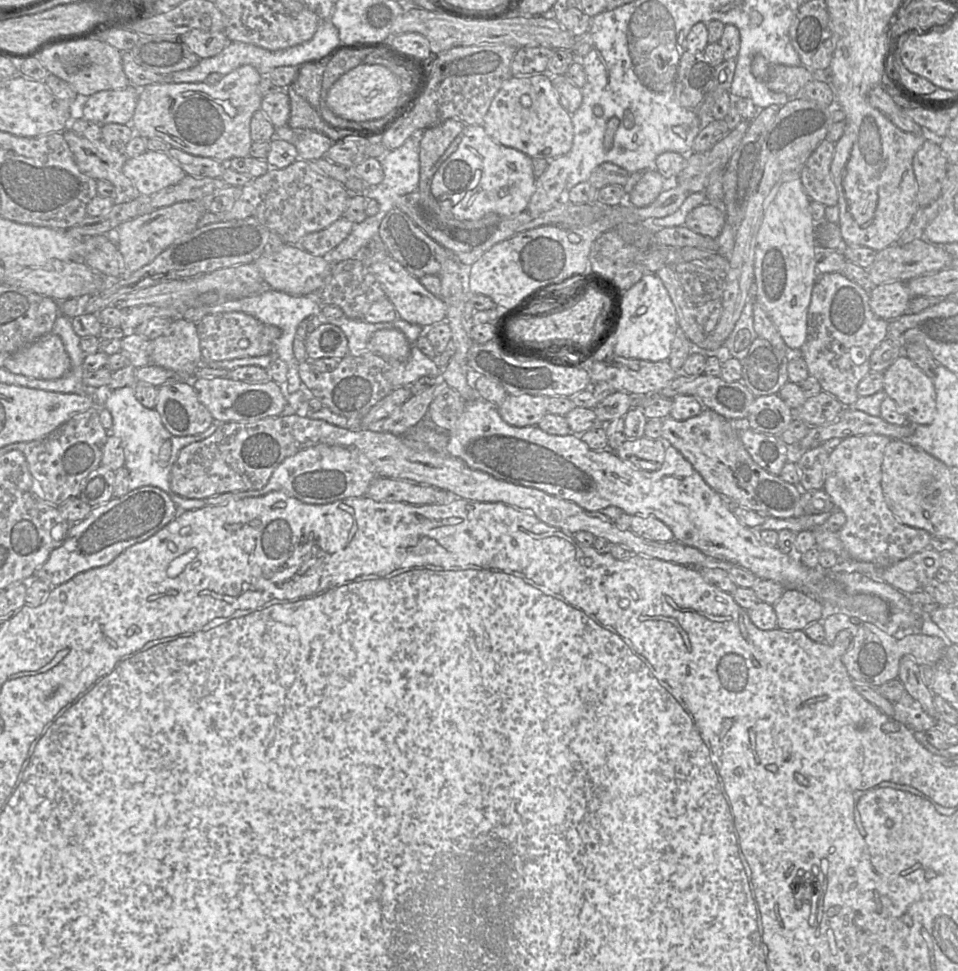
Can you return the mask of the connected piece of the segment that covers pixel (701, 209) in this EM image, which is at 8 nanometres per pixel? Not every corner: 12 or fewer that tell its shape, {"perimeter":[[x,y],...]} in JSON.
{"perimeter":[[705,202],[688,213],[685,225],[716,239],[724,210]]}

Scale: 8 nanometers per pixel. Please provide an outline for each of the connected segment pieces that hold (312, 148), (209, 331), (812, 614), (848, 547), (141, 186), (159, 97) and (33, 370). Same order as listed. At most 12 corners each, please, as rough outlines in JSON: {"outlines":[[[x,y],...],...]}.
{"outlines":[[[275,129],[272,140],[293,144],[299,159],[326,156],[335,143],[325,134]],[[244,312],[196,323],[202,364],[274,353],[281,329]],[[785,589],[773,607],[777,628],[804,630],[827,612],[819,600]],[[890,439],[840,441],[823,490],[850,558],[888,567],[933,536],[902,524],[881,487]],[[167,153],[127,158],[123,173],[139,195],[155,194],[186,176]],[[262,75],[139,90],[136,135],[228,163],[249,156]],[[51,332],[11,355],[3,368],[55,380],[71,360]]]}

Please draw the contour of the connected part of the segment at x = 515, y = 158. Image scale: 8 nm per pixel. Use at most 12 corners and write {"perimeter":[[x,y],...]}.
{"perimeter":[[465,125],[430,191],[457,220],[517,215],[532,158]]}

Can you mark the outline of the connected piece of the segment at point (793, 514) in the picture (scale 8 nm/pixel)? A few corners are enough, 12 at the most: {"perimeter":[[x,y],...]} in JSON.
{"perimeter":[[710,409],[662,419],[675,447],[721,496],[772,518],[805,514],[801,489],[756,464]]}

